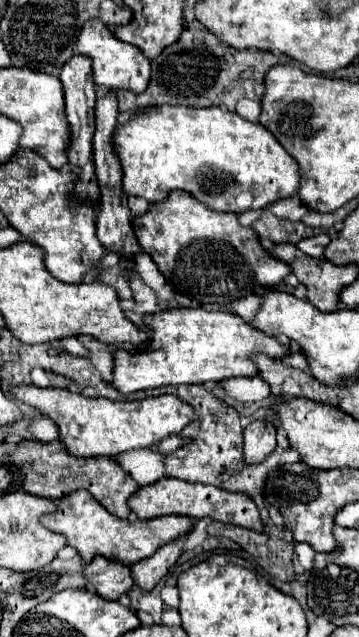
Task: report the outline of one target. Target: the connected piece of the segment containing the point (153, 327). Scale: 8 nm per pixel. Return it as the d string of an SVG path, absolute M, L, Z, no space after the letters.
M171 308L145 316L145 324L153 332L147 350L113 352L115 366L113 380L109 384L123 394L169 384L205 384L235 376L255 376L255 364L249 358L255 350L271 358L283 358L289 354L289 348L279 344L277 338L255 330L243 318L229 312L207 312L205 308Z

